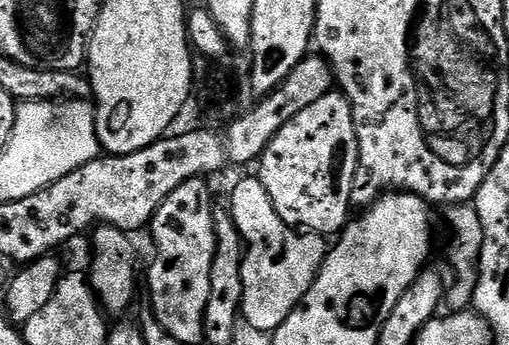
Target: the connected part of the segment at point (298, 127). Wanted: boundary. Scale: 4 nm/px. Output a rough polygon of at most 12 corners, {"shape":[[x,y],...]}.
{"shape":[[330,91],[269,140],[259,176],[298,231],[340,234],[353,108]]}

